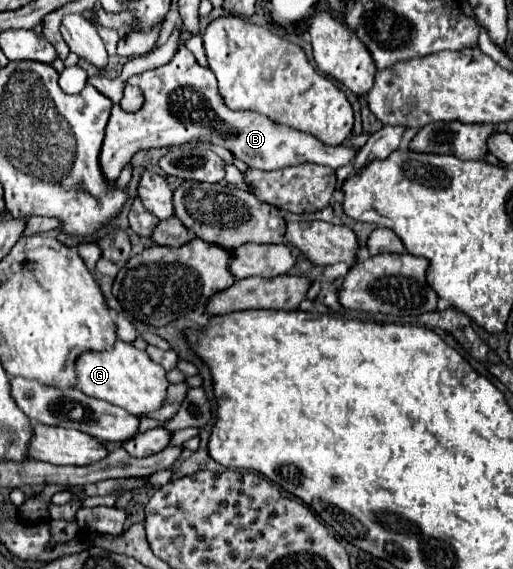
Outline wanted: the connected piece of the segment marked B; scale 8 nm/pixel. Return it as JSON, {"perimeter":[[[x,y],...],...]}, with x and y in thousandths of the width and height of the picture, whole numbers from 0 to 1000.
{"perimeter":[[[347,84],[343,98],[327,112],[265,130],[246,142],[246,149],[269,151],[273,158],[281,158],[285,179],[261,200],[242,200],[230,186],[218,190],[207,221],[207,243],[191,278],[195,299],[207,316],[226,316],[238,295],[269,264],[347,257],[363,250],[433,253],[460,278],[507,299],[542,299],[593,285],[612,285],[655,299],[694,274],[686,260],[635,257],[612,239],[569,228],[519,204],[448,193],[425,162],[417,127],[390,116],[366,84]]]}

